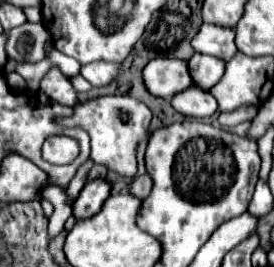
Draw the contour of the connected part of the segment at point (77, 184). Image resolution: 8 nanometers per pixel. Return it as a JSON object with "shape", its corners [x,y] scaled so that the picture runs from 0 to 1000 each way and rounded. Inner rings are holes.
{"shape":[[[321,596],[281,640],[274,663],[263,670],[263,678],[252,685],[245,700],[245,727],[259,745],[274,749],[299,704],[310,693],[310,670],[321,655],[328,633],[339,622],[339,607],[332,596]]]}

